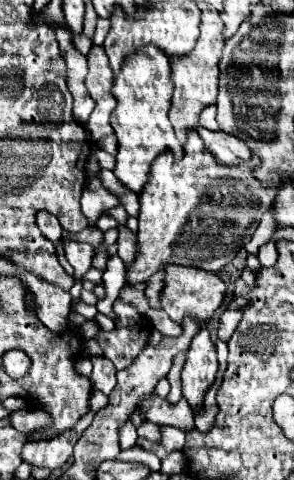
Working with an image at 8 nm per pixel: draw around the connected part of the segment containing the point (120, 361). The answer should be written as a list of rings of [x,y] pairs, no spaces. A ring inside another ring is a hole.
[[[120,299],[114,303],[114,311],[118,315],[116,329],[110,333],[100,331],[98,343],[102,345],[106,359],[110,359],[114,367],[120,371],[130,367],[134,357],[146,347],[150,325],[144,317],[138,315],[134,307],[124,305]],[[138,321],[142,321],[142,327],[138,325]]]

